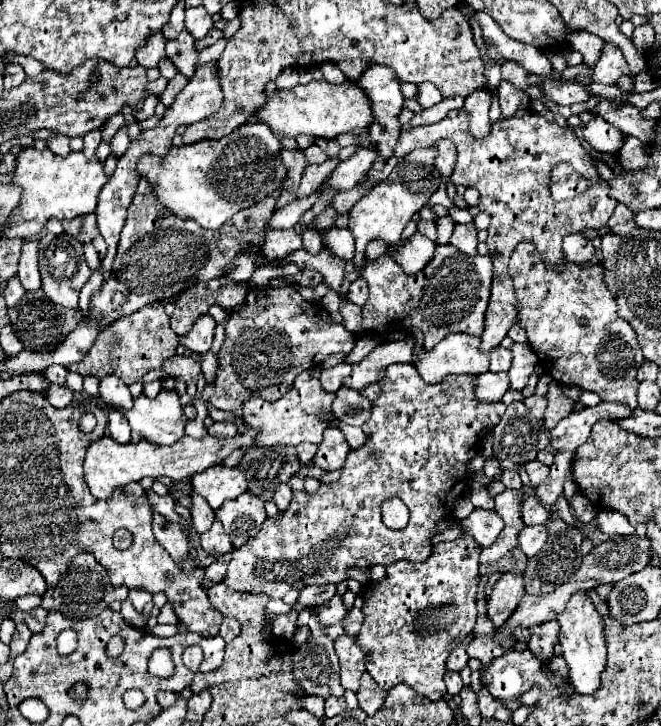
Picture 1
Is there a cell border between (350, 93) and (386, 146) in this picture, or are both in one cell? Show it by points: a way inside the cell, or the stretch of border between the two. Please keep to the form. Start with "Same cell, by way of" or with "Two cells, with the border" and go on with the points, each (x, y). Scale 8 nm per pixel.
Two cells, with the border (349, 80), (352, 84), (356, 84), (358, 88), (361, 88), (370, 101), (372, 121), (368, 126), (368, 138), (371, 140), (372, 146)

